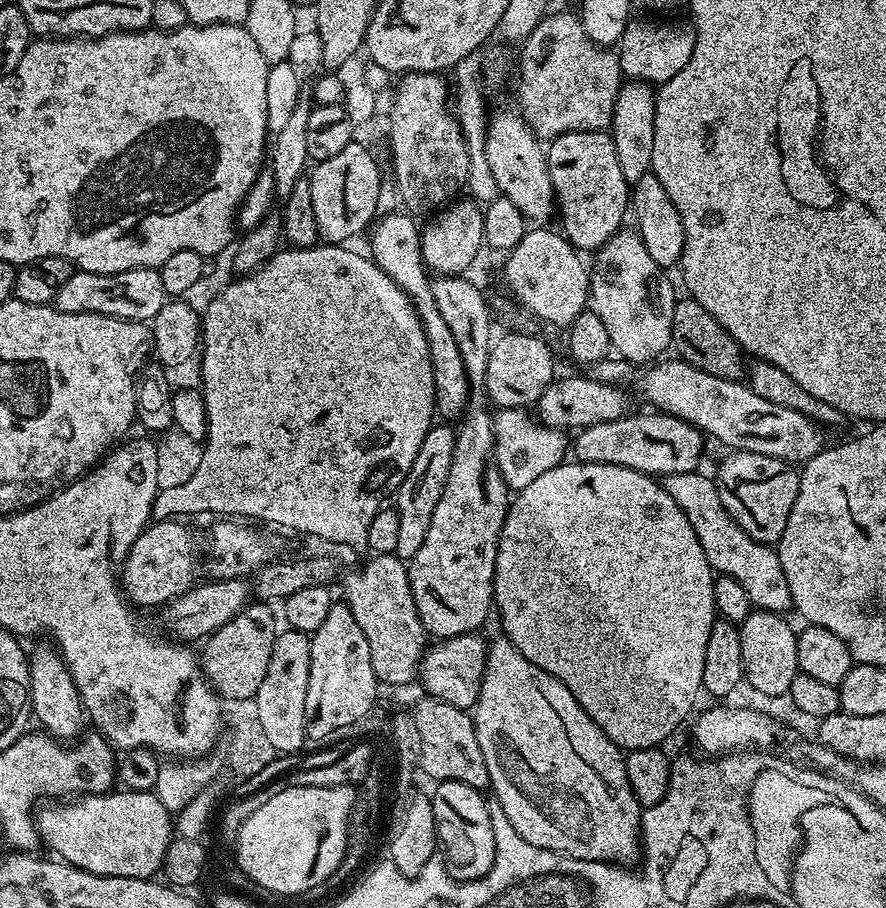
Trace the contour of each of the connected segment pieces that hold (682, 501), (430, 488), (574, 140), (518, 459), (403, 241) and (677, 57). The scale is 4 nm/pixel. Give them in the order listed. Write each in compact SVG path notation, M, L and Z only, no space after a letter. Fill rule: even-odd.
M697 470L674 474L663 477L662 483L666 494L670 494L686 518L690 518L690 526L694 526L694 534L698 534L698 542L702 542L706 562L710 562L713 573L734 578L738 586L746 590L753 609L787 613L792 608L792 599L775 547L750 538L750 534L746 534L746 530L742 530L742 526L738 526L738 522L726 514L726 506L722 506L722 498L718 498L715 479L702 473Z
M444 422L433 423L426 438L422 438L422 446L418 446L418 454L414 458L410 470L404 475L404 481L394 493L394 507L398 514L398 542L395 555L405 562L411 561L412 556L418 554L418 546L422 546L422 542L426 540L426 530L430 530L430 518L434 518L434 506L438 506L438 498L442 498L442 490L446 486L446 478L450 474L456 433L451 427L448 429L446 425L440 423Z
M607 131L567 132L556 137L546 148L546 163L552 192L556 195L556 208L560 212L560 224L565 240L571 242L577 250L595 251L604 245L613 233L619 231L625 214L629 211L630 185L622 178L622 169L618 166L618 154L614 154L614 142Z
M502 408L493 415L495 460L506 486L513 493L519 494L535 484L539 476L546 470L554 470L565 463L566 453L570 448L570 440L561 429L541 424L531 411L523 408Z
M392 212L384 217L381 215L375 221L371 229L373 232L370 256L376 261L376 265L412 299L412 305L416 307L420 325L426 334L426 346L430 350L430 366L436 387L435 411L439 415L441 412L444 416L459 417L467 405L470 391L468 375L462 362L462 350L458 350L458 342L454 342L454 334L450 331L450 326L446 326L446 318L442 318L442 313L434 303L430 274L420 252L421 229L412 221L415 219L411 215L400 212Z
M636 18L631 19L626 30L623 31L622 38L620 39L619 43L616 45L616 53L619 58L620 70L621 73L628 77L629 79L633 80L642 80L644 83L651 83L651 84L661 84L668 81L670 78L674 76L674 74L678 74L679 70L682 70L686 63L690 60L690 55L693 54L694 50L694 42L696 41L696 30L691 24L691 21L684 20L684 22L680 22L678 20L668 20L666 22L652 22L650 18L644 18L648 20L636 20Z

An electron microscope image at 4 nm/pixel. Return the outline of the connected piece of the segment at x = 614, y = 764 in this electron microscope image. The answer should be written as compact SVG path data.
M498 636L493 643L487 645L483 680L480 683L479 696L472 708L475 737L478 746L481 747L482 758L486 761L490 792L494 799L502 806L506 818L510 818L510 826L530 842L530 846L542 846L542 850L554 850L567 856L573 856L579 860L602 860L615 862L620 866L631 865L631 860L641 855L642 837L640 835L640 818L642 809L638 798L634 798L634 790L630 790L630 778L626 778L625 753L610 742L605 732L601 730L593 719L586 714L584 708L570 694L570 690L562 685L562 682L547 674L538 666L534 666L529 660L507 640L507 637Z

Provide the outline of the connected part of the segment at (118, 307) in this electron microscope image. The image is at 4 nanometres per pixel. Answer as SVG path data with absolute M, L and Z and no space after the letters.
M135 268L114 274L94 274L93 272L73 271L56 295L54 306L70 314L97 312L103 316L117 316L123 320L151 322L162 310L166 293L162 286L159 271L154 268Z

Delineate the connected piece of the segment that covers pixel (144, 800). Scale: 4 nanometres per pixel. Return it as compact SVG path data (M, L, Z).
M109 790L99 794L80 794L75 798L65 799L63 802L52 802L49 808L41 807L36 816L36 827L40 829L40 838L45 845L49 844L53 848L55 855L59 857L65 864L73 864L75 868L86 870L90 874L98 874L99 876L125 876L126 878L138 878L146 880L155 877L157 873L164 867L164 855L170 846L170 842L174 838L174 820L170 812L162 804L155 791L150 792L130 792L127 790Z

